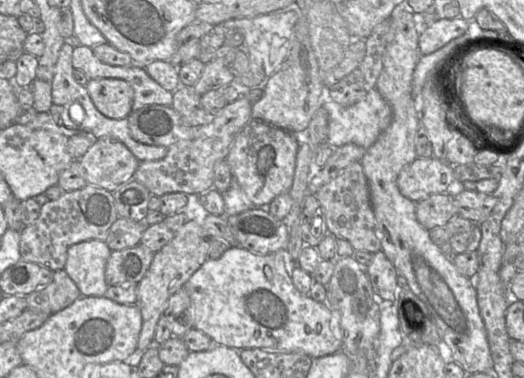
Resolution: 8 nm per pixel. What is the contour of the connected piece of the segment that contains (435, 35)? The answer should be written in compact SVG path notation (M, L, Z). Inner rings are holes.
M461 17L435 20L419 35L420 54L429 55L441 49L452 40L467 33L469 25L470 23Z

